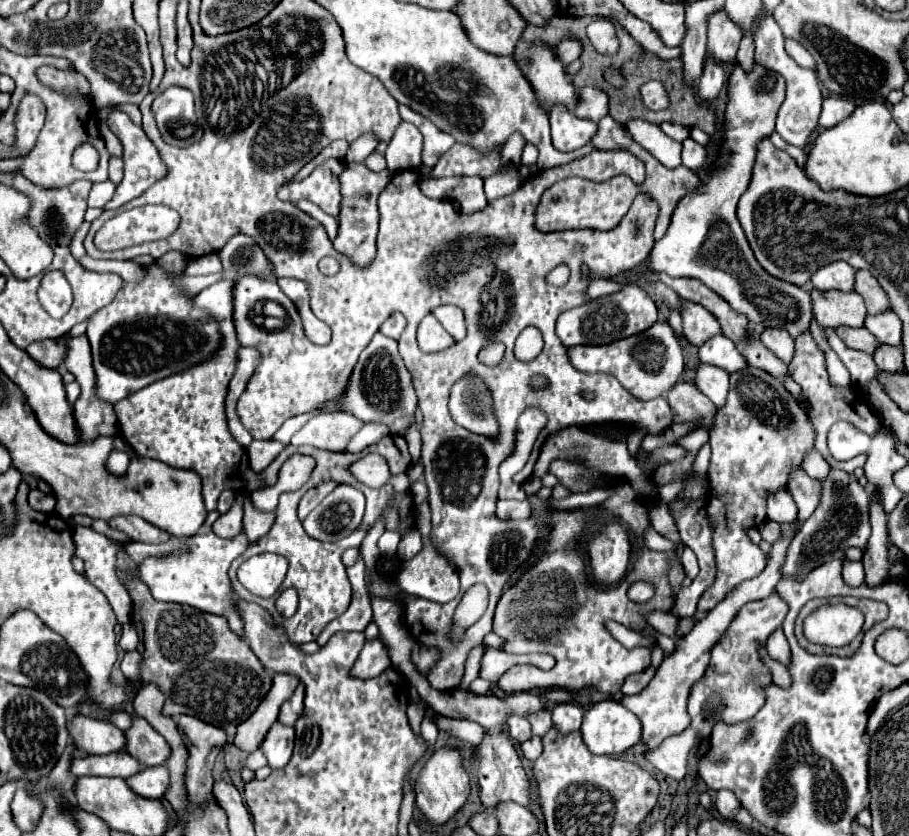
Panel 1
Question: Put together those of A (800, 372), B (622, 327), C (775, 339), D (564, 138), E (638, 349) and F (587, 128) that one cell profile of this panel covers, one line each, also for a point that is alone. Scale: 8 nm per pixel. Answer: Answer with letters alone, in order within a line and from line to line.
A
B
C
D F
E

